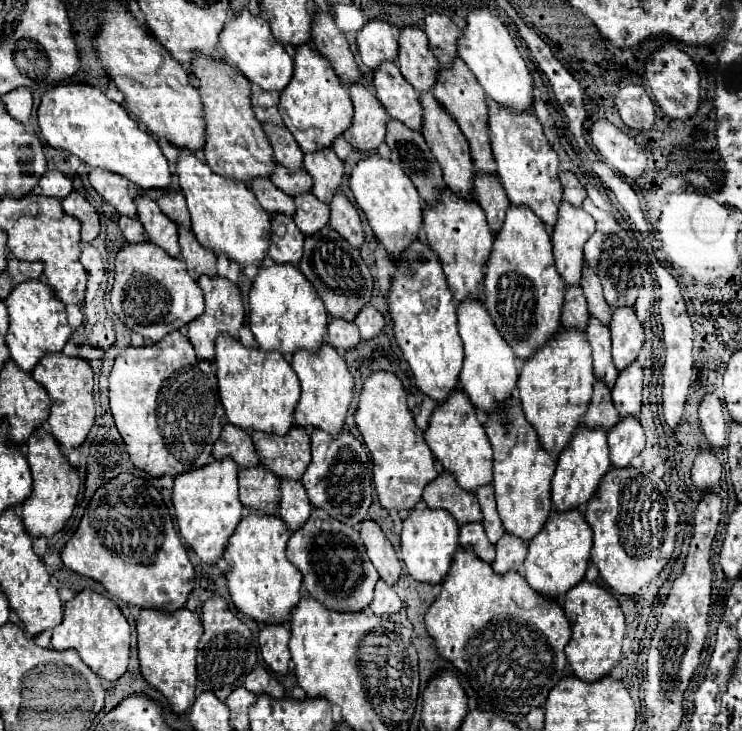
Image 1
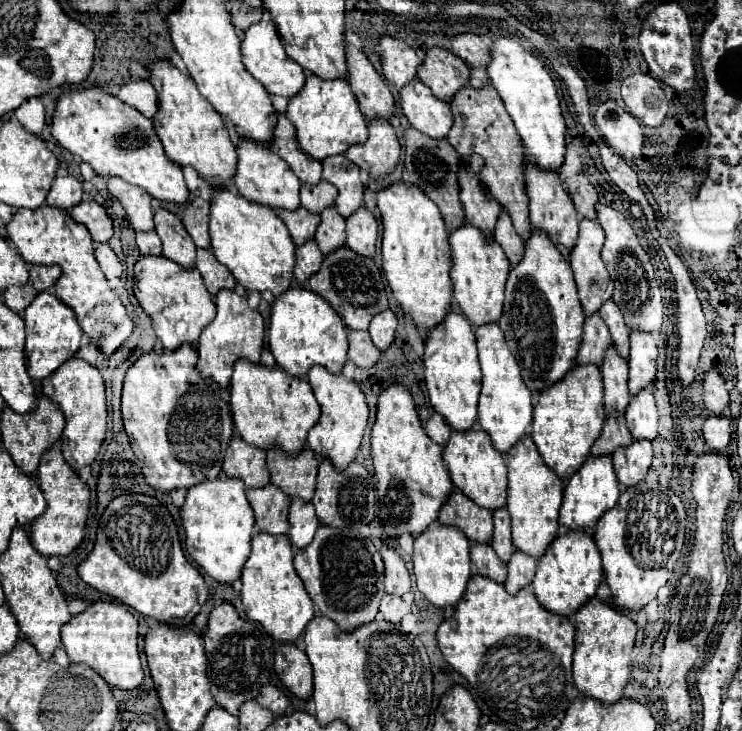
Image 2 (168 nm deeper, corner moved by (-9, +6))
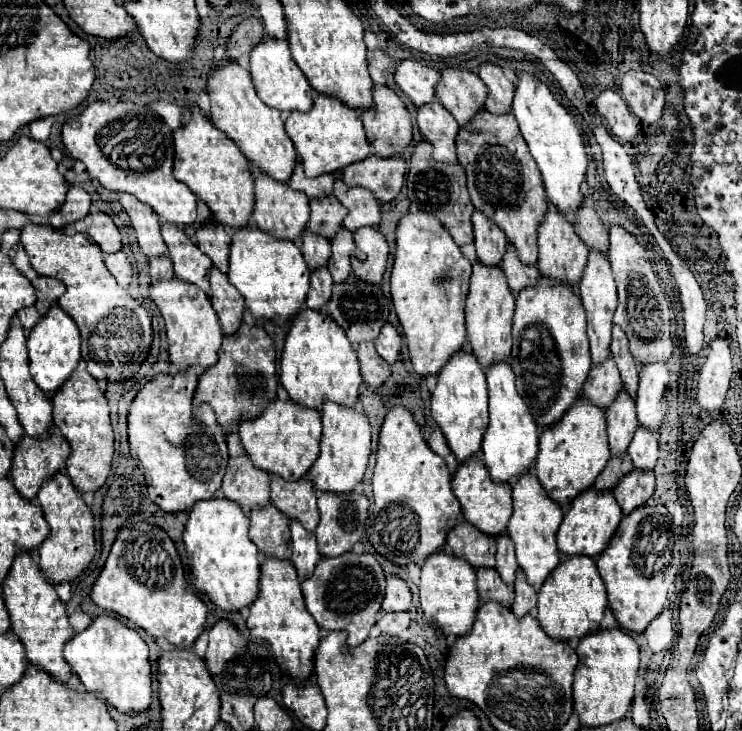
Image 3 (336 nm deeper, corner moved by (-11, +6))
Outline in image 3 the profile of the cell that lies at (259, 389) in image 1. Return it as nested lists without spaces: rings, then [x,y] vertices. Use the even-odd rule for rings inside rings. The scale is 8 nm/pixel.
[[[274,399],[258,417],[240,419],[240,439],[246,453],[256,463],[256,467],[268,473],[278,473],[288,481],[300,479],[316,461],[320,429],[322,429],[320,413],[292,399],[286,401]]]

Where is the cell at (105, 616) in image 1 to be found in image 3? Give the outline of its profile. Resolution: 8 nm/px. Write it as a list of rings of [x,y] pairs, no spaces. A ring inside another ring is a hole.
[[[98,615],[80,633],[64,645],[64,659],[80,677],[86,691],[100,693],[110,705],[124,713],[140,713],[150,707],[152,671],[148,661],[148,645],[134,627],[124,625],[112,615]]]

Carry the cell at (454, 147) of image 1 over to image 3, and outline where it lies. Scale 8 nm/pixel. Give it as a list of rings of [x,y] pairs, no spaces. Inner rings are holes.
[[[474,209],[472,213],[472,227],[478,259],[482,263],[500,263],[508,245],[504,231],[494,221],[490,221],[480,209]]]

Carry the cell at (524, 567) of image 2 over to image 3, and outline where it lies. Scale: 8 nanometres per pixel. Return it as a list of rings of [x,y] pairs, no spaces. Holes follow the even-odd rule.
[[[518,569],[516,579],[514,579],[514,589],[516,589],[516,597],[514,597],[514,603],[512,603],[512,611],[518,617],[522,617],[536,607],[536,587],[530,585],[524,571]]]

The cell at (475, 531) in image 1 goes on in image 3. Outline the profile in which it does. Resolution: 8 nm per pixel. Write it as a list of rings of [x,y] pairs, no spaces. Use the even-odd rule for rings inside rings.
[[[478,567],[476,575],[478,575],[478,593],[482,601],[494,599],[494,601],[504,603],[506,607],[512,605],[514,587],[504,583],[494,567]]]

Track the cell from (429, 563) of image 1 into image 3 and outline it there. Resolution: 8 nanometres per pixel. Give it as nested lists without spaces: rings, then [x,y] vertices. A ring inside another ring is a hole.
[[[436,551],[426,557],[420,577],[420,607],[428,623],[436,625],[444,635],[464,635],[470,631],[476,609],[480,607],[476,591],[476,571],[464,559]]]

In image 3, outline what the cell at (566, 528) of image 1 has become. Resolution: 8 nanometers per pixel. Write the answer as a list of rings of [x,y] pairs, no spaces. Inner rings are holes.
[[[568,555],[558,567],[550,573],[550,577],[542,583],[538,591],[538,615],[536,619],[544,627],[544,631],[560,641],[570,641],[572,637],[580,639],[590,631],[600,627],[606,601],[606,587],[596,569],[596,563],[588,555]]]

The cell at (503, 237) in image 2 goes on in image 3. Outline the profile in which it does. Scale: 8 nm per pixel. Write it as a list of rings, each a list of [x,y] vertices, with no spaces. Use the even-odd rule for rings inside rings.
[[[508,245],[506,253],[504,253],[504,259],[502,259],[502,267],[504,267],[504,273],[506,273],[508,285],[512,287],[512,293],[520,291],[526,285],[536,283],[536,279],[540,275],[538,265],[526,265],[518,259],[514,245]]]

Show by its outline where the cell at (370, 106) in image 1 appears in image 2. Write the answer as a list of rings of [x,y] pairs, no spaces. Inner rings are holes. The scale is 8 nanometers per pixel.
[[[374,119],[368,123],[370,137],[366,143],[350,147],[346,151],[346,159],[366,171],[372,179],[382,179],[390,175],[400,163],[400,143],[386,119]]]

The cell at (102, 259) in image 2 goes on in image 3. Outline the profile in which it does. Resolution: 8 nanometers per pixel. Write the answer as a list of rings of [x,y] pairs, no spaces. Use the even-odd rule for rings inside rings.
[[[122,251],[104,255],[104,263],[106,263],[108,271],[116,277],[116,281],[118,281],[122,287],[128,287],[128,283],[130,283],[130,279],[132,279],[132,267],[130,267],[130,263],[126,261],[126,255],[124,255]]]

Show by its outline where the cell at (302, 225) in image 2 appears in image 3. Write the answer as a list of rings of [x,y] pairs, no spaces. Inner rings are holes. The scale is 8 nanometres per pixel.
[[[306,229],[302,233],[302,239],[300,239],[300,251],[302,251],[310,269],[316,267],[316,265],[326,265],[328,255],[330,255],[328,239],[318,235],[318,233],[312,233],[310,229]]]

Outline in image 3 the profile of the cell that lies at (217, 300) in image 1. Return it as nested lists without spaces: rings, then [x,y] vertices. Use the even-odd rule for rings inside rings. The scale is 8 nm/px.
[[[258,325],[242,327],[232,333],[224,335],[224,343],[218,353],[216,365],[208,367],[206,373],[200,375],[194,401],[196,403],[210,403],[216,411],[218,423],[226,433],[232,431],[232,423],[238,423],[240,417],[256,417],[264,405],[268,405],[276,397],[276,353],[272,337]]]

